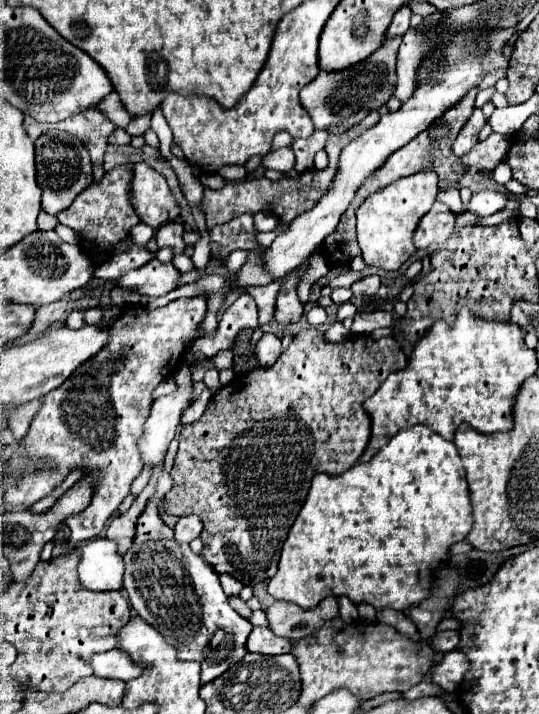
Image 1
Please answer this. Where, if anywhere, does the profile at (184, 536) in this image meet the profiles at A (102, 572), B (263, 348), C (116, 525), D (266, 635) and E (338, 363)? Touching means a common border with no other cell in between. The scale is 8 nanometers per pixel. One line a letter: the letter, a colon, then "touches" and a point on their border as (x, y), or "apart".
A: apart
B: apart
C: apart
D: apart
E: touches (198, 518)

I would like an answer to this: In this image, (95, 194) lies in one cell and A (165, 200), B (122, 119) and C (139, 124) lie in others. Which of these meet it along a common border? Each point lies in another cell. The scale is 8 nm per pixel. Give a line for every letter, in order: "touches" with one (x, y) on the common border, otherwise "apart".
A: touches (130, 195)
B: apart
C: apart

